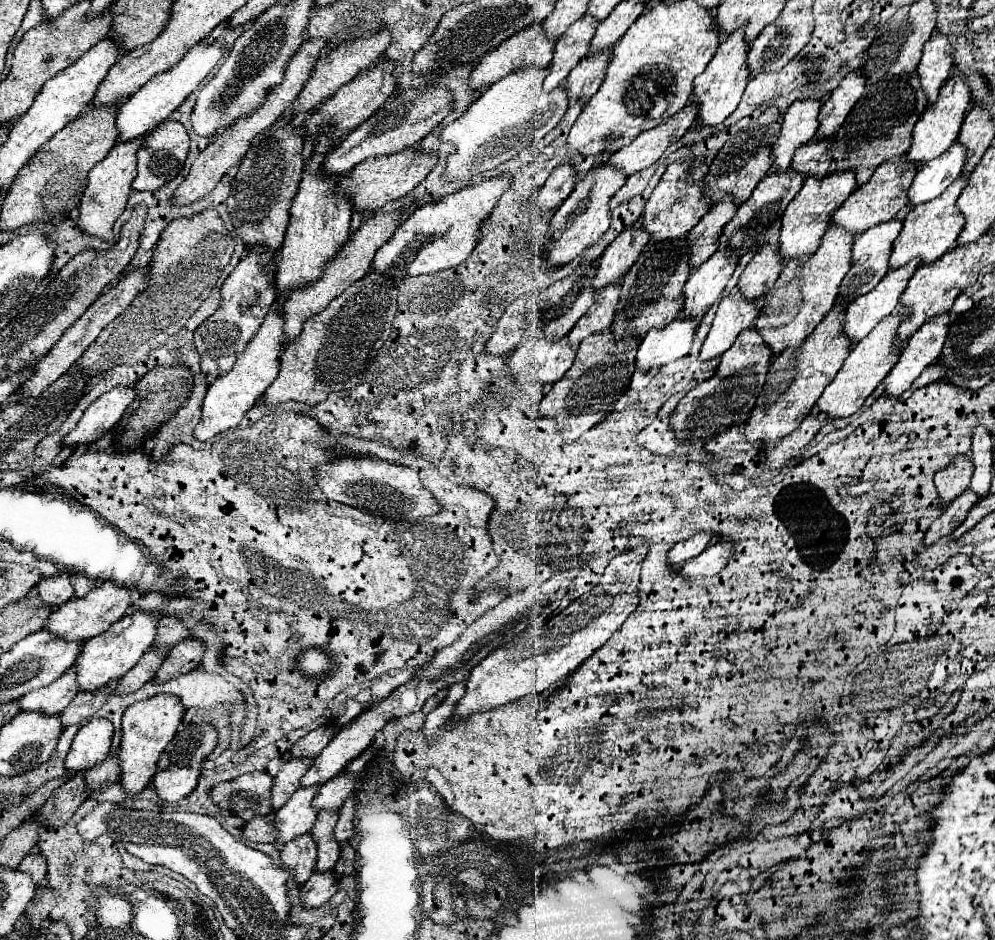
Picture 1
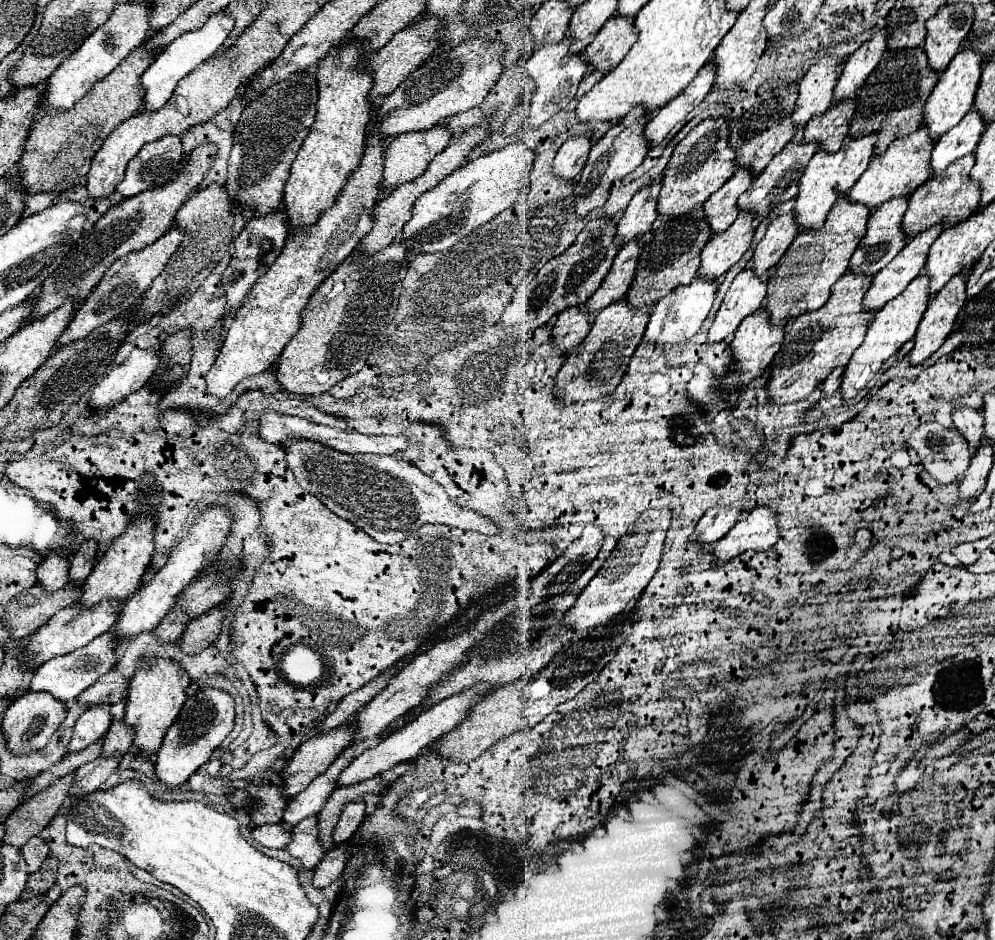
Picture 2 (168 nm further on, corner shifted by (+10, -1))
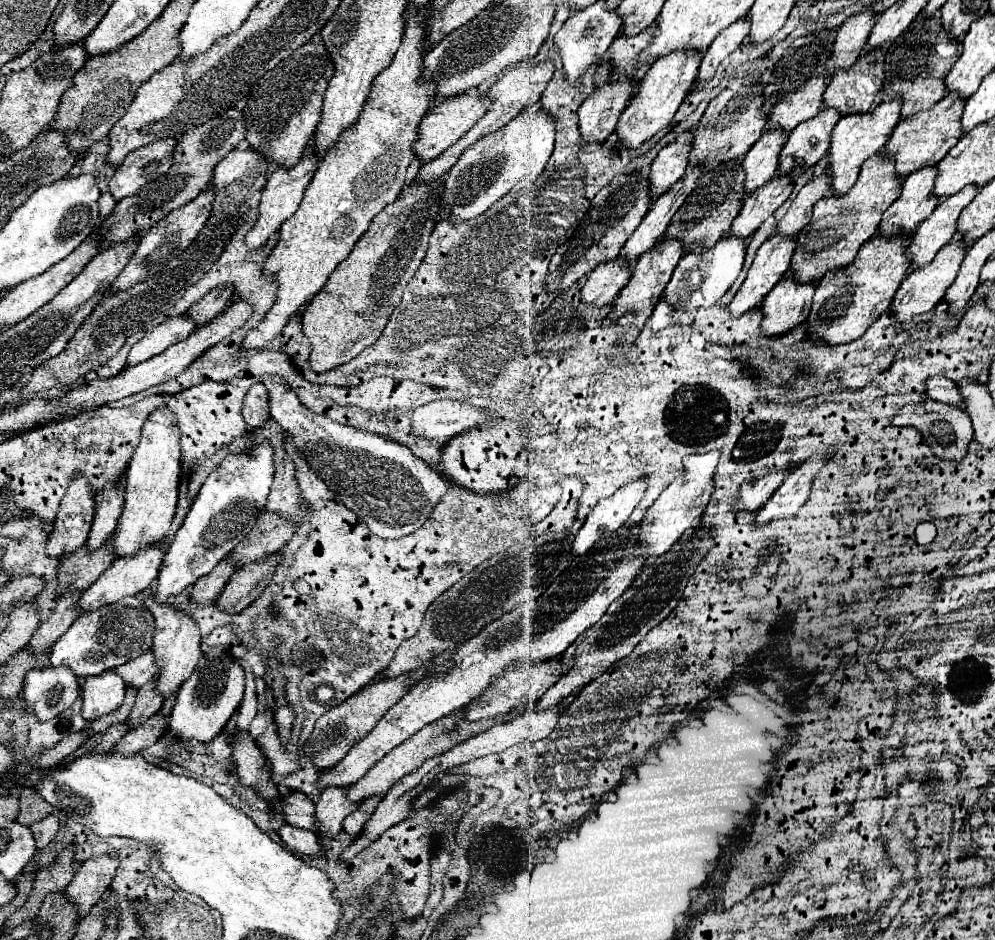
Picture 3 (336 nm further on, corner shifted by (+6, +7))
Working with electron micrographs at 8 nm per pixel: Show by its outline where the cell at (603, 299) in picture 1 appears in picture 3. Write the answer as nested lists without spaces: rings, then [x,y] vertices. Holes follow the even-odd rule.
[[[690,168],[686,172],[686,176],[682,176],[672,186],[672,190],[668,190],[668,194],[662,194],[658,198],[658,202],[652,202],[648,214],[644,216],[640,226],[634,230],[634,234],[624,244],[624,250],[622,250],[624,264],[632,266],[646,250],[650,250],[660,240],[660,236],[664,234],[670,218],[682,206],[684,198],[692,192],[698,176],[700,176],[700,170],[698,168]]]

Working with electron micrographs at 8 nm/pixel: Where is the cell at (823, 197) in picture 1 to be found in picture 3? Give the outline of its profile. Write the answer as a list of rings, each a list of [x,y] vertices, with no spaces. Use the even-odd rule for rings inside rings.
[[[894,98],[892,102],[878,104],[872,112],[866,114],[852,114],[846,118],[840,118],[840,122],[832,130],[832,142],[828,148],[828,178],[830,178],[830,192],[834,196],[846,194],[860,172],[860,166],[874,154],[882,150],[886,140],[890,138],[894,126],[900,120],[900,98]]]

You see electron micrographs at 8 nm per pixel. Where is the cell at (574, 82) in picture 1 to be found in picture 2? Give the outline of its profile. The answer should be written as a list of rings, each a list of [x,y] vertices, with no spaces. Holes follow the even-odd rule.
[[[612,16],[596,34],[592,44],[588,44],[582,52],[584,58],[588,58],[588,62],[596,68],[614,68],[638,38],[638,30],[632,22],[634,18],[636,16]]]

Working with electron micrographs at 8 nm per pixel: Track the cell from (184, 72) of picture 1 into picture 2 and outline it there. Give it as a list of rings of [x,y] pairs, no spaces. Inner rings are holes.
[[[220,10],[216,14],[212,14],[206,24],[198,30],[188,30],[184,34],[180,34],[178,38],[174,38],[152,62],[152,66],[142,74],[142,86],[146,88],[146,96],[144,96],[144,110],[158,110],[160,106],[164,106],[164,102],[168,102],[168,98],[172,96],[176,84],[188,76],[200,62],[208,60],[212,54],[216,54],[224,40],[228,38],[228,34],[234,28],[234,16],[228,14],[228,10]]]

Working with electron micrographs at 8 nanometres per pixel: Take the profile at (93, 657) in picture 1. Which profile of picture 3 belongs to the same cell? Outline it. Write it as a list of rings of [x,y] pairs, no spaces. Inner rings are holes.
[[[268,444],[256,446],[252,454],[232,454],[206,478],[164,554],[158,584],[154,588],[156,602],[166,604],[172,596],[188,590],[200,576],[212,572],[212,568],[244,538],[244,534],[252,530],[272,486],[272,454],[274,450]]]

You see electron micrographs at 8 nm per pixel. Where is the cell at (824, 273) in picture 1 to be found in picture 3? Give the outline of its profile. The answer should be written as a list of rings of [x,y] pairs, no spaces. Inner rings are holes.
[[[882,152],[868,158],[858,174],[856,184],[844,196],[834,198],[828,194],[814,204],[810,224],[796,238],[796,250],[790,262],[792,278],[798,284],[818,284],[820,278],[824,278],[824,274],[830,270],[848,266],[856,258],[860,246],[872,238],[884,210],[898,198],[898,194],[900,180],[894,174],[894,164],[886,160]]]

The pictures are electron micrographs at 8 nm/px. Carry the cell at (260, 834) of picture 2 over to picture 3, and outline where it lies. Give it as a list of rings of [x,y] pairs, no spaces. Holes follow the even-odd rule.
[[[284,824],[282,828],[278,828],[276,832],[280,836],[280,840],[294,852],[300,852],[300,854],[312,854],[316,856],[320,852],[320,842],[318,842],[318,836],[312,832],[312,830],[300,830],[296,826],[290,826],[290,824]]]

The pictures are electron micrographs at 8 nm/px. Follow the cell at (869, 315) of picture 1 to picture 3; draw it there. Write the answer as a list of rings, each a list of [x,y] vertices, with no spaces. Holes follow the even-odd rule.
[[[966,186],[952,198],[938,204],[932,216],[928,216],[928,220],[924,220],[916,228],[906,248],[910,270],[918,270],[930,264],[936,252],[950,242],[950,238],[956,232],[956,220],[960,210],[968,206],[976,194],[978,194],[978,186]]]

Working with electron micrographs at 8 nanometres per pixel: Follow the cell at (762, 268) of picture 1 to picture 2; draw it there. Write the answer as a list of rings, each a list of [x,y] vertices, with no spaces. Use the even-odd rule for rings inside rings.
[[[794,210],[774,218],[766,230],[766,236],[758,242],[758,246],[754,250],[754,258],[750,264],[752,270],[756,270],[758,274],[764,274],[772,266],[776,266],[776,262],[788,250],[788,246],[796,234],[798,234],[798,224],[796,224]]]

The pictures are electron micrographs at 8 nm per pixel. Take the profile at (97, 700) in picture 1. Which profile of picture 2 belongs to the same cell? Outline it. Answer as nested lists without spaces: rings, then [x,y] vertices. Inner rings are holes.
[[[108,672],[104,676],[100,676],[100,680],[96,684],[92,684],[90,688],[86,688],[80,696],[78,702],[92,706],[92,704],[116,704],[116,702],[124,702],[128,696],[128,688],[126,688],[126,680],[120,672]]]

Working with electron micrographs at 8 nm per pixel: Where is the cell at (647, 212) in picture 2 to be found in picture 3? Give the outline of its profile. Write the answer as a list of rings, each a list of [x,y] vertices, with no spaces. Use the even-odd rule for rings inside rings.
[[[684,132],[672,144],[664,146],[652,162],[650,170],[650,198],[656,200],[666,194],[678,178],[686,172],[688,166],[688,152],[692,146],[692,134]]]

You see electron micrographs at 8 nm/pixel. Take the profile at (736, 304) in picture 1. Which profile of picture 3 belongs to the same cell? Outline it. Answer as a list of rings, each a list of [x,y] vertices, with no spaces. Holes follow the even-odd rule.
[[[774,234],[758,248],[744,284],[728,306],[734,318],[760,306],[762,298],[778,284],[778,280],[790,268],[794,246],[796,238],[780,238],[778,234]]]

